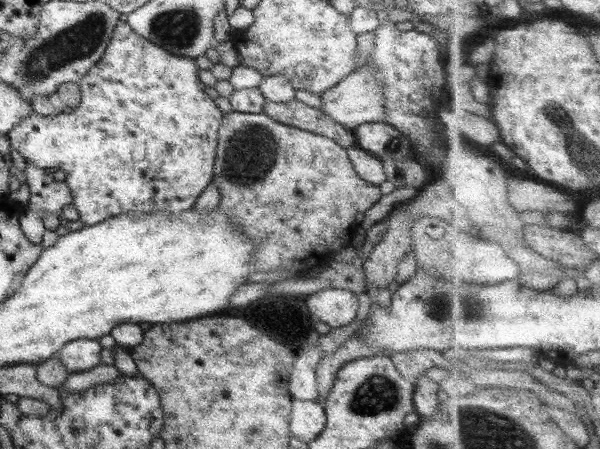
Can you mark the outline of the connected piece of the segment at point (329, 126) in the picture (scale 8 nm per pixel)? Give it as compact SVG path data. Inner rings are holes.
M294 99L288 102L272 102L267 100L264 103L264 113L282 124L292 125L294 128L304 129L335 140L336 144L340 144L342 148L358 146L353 130L340 126L322 110L312 108L302 101Z

